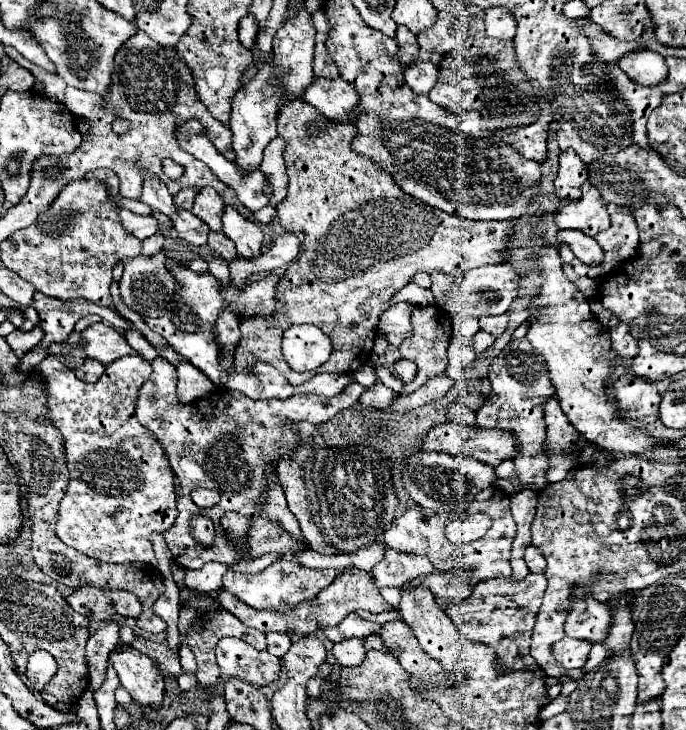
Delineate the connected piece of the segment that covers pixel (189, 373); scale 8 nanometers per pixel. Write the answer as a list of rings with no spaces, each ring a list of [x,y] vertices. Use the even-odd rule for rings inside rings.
[[[182,360],[178,366],[178,384],[176,384],[176,394],[178,394],[178,402],[194,402],[196,398],[202,398],[210,392],[214,392],[214,384],[200,372],[196,370],[196,366],[192,366],[190,362]]]

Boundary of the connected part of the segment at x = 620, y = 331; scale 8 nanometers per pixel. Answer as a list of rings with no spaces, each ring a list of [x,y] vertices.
[[[618,324],[616,328],[610,328],[610,346],[620,358],[634,358],[638,354],[636,340],[630,336],[630,328],[626,324]]]

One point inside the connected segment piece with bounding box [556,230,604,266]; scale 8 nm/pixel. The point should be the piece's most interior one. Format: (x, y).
(585, 248)

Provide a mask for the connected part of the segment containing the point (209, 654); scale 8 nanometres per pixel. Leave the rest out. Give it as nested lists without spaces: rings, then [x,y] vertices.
[[[211,598],[209,607],[196,609],[195,607],[189,606],[187,601],[182,608],[182,612],[180,612],[180,622],[178,622],[178,630],[180,630],[182,642],[186,642],[186,644],[192,648],[194,656],[196,656],[196,664],[198,664],[198,668],[196,668],[196,678],[198,678],[200,686],[204,686],[204,688],[216,686],[216,682],[218,682],[218,678],[220,678],[220,666],[218,666],[216,654],[214,654],[216,644],[218,644],[220,638],[224,638],[224,636],[234,636],[234,638],[240,638],[240,640],[252,644],[252,646],[258,648],[258,650],[266,650],[266,638],[264,638],[264,634],[262,634],[260,630],[254,630],[254,628],[244,626],[234,614],[225,608],[220,608],[216,603],[216,599]]]

